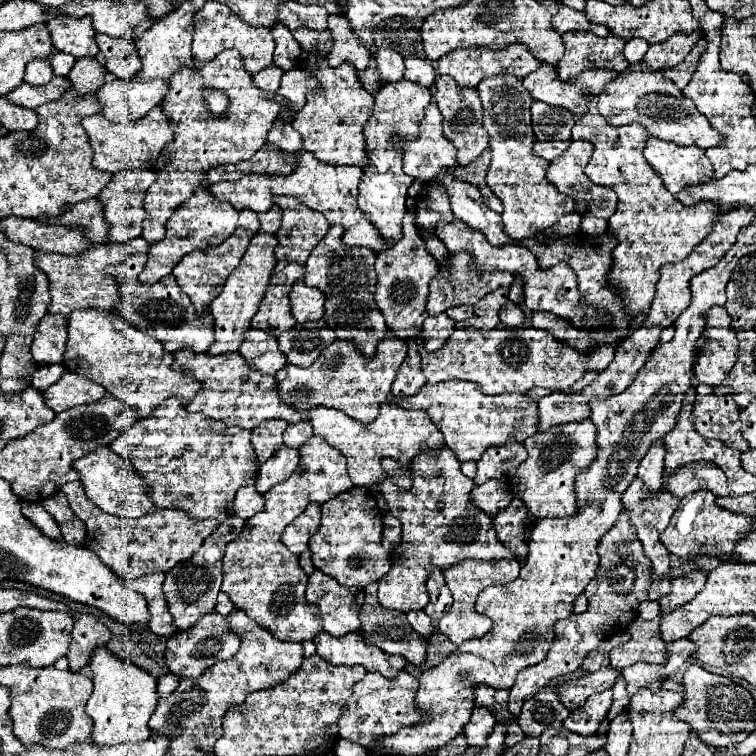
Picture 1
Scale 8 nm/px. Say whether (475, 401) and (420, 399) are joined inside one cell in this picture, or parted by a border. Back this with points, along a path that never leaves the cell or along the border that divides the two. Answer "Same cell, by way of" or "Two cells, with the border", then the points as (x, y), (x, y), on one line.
Same cell, by way of (445, 399)

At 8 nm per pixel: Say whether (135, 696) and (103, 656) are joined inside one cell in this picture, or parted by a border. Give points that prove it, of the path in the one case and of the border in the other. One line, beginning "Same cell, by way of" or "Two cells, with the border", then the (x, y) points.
Same cell, by way of (131, 695)

